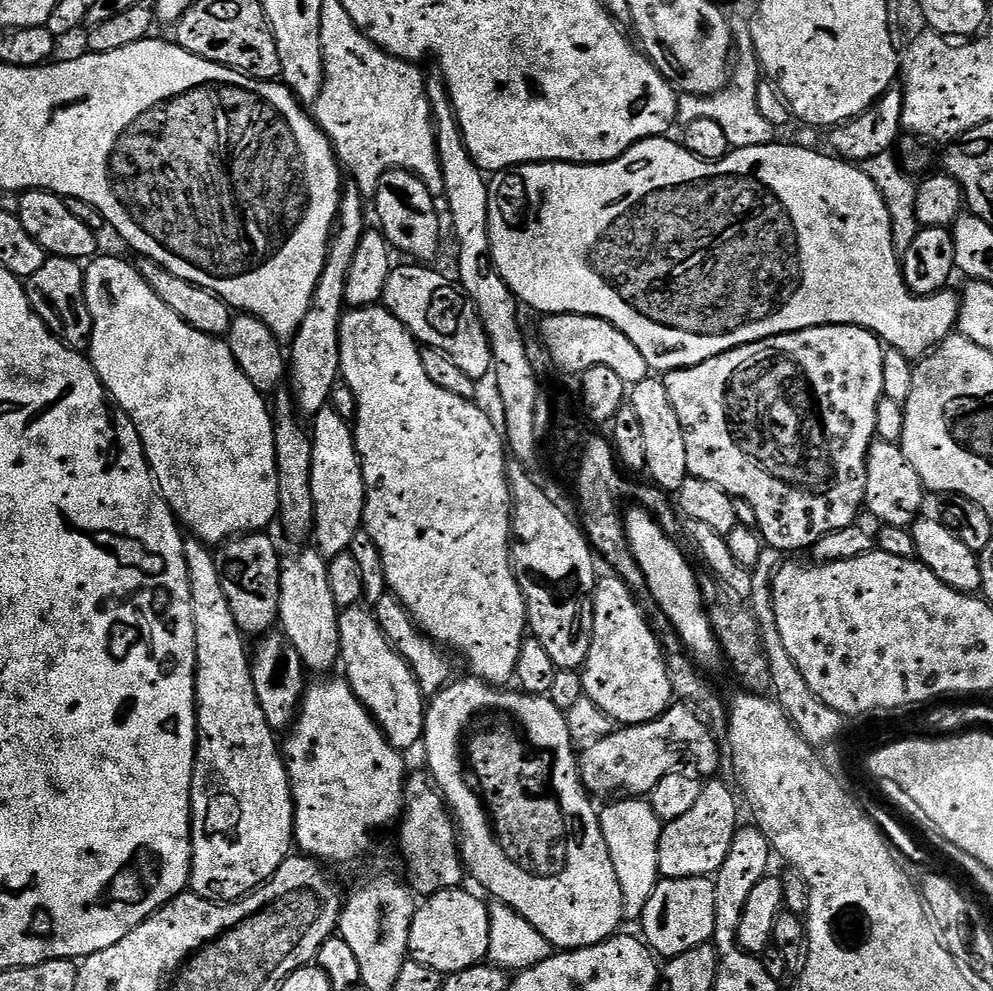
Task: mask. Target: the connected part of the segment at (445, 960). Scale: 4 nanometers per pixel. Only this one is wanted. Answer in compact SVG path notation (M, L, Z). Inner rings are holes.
M463 887L447 888L427 897L417 907L410 922L408 955L411 960L442 974L462 972L488 960L489 905L483 904L474 893L464 891Z

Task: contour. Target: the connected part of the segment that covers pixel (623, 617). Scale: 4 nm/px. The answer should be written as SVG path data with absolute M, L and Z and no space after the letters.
M615 574L601 575L596 581L594 602L594 634L590 642L590 654L582 669L584 694L617 725L645 724L668 711L673 703L671 682L668 681L668 662L665 653L660 653L660 644L639 608L637 597Z

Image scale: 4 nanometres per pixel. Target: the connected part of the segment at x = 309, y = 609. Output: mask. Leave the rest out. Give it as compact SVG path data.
M300 550L297 556L292 556L283 561L280 570L280 619L278 621L279 627L282 629L284 636L294 646L294 650L298 650L298 654L302 658L305 669L309 673L320 672L316 674L328 674L332 667L337 667L338 661L340 660L340 613L341 609L337 608L334 602L334 594L330 594L330 578L328 577L328 560L321 556L319 551L311 550L312 552L304 552L308 550Z

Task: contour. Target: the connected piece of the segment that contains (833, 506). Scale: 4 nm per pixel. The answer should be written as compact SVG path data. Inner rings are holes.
M823 324L817 328L807 328L806 330L798 330L797 332L783 332L780 336L771 336L765 340L756 340L753 344L743 344L740 348L735 348L729 352L718 354L714 358L706 358L706 362L702 362L698 366L690 366L689 368L679 368L673 372L667 373L663 377L666 386L666 394L670 394L670 402L674 406L674 410L678 413L678 422L682 422L682 430L686 438L686 470L690 476L694 478L702 478L702 482L711 482L713 486L718 486L718 490L726 490L726 494L730 494L737 500L745 500L750 502L750 506L754 506L754 514L756 515L756 528L767 547L776 548L783 554L796 552L799 548L804 550L811 549L813 544L817 544L822 538L826 538L826 534L842 530L846 526L857 523L856 516L866 504L866 458L868 451L872 445L872 441L877 439L876 423L878 422L878 402L884 397L884 387L882 386L882 358L884 357L885 345L872 332L868 332L865 328L859 328L853 324Z

